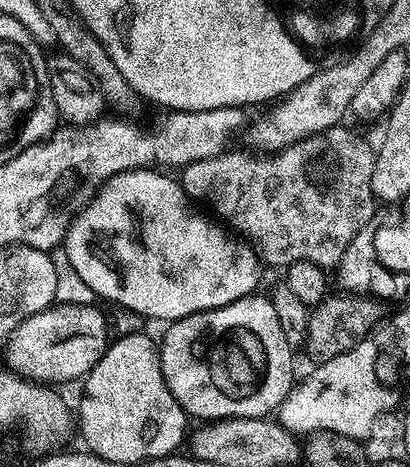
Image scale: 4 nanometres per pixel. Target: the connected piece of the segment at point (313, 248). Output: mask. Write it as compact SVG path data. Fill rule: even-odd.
M346 124L329 126L298 142L266 152L270 154L245 154L242 150L233 150L181 167L182 190L191 200L199 198L207 202L219 214L217 217L227 227L231 226L231 231L239 230L234 232L248 240L265 265L267 262L270 266L285 268L297 262L311 262L323 268L337 268L360 228L376 217L373 188L376 150Z

